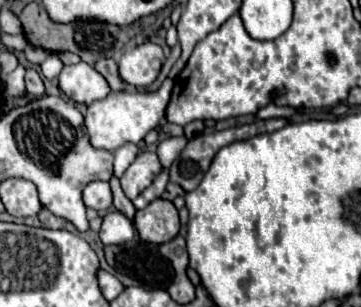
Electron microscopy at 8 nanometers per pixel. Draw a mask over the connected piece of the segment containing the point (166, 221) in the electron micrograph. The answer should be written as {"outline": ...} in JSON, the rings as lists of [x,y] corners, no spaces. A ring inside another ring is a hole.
{"outline":[[[153,200],[143,210],[135,214],[135,228],[143,242],[149,244],[165,244],[173,240],[179,232],[179,214],[169,200]]]}

